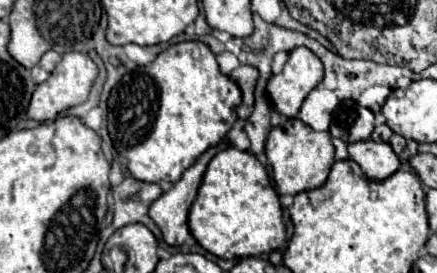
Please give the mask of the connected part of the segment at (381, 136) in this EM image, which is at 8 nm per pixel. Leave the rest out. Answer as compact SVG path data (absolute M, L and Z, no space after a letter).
M378 124L378 126L374 128L374 132L372 132L372 140L374 140L374 142L390 142L392 134L394 134L394 132L392 132L386 124Z

